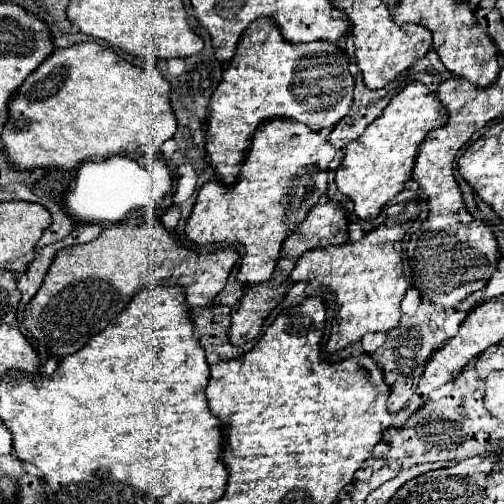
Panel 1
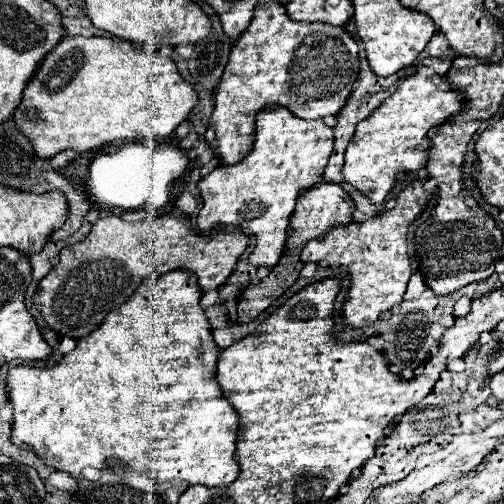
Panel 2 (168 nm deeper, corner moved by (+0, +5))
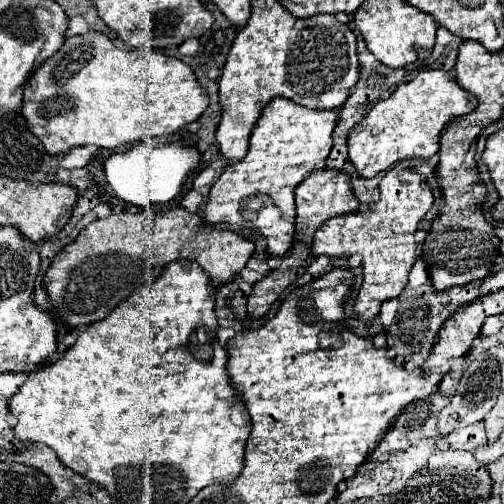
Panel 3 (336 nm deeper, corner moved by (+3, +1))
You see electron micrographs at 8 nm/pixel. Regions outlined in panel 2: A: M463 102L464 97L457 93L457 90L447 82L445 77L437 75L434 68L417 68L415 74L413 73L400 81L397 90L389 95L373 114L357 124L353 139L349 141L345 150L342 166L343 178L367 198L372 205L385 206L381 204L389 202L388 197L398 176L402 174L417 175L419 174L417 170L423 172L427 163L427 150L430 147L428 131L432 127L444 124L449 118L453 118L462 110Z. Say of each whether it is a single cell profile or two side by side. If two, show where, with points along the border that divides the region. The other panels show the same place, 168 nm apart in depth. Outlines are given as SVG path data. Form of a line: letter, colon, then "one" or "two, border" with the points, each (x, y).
A: one

